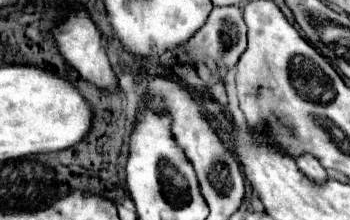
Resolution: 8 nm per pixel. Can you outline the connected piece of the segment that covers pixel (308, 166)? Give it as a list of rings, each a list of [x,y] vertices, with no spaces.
[[[302,155],[302,157],[296,161],[296,165],[298,165],[300,173],[302,173],[306,179],[310,179],[312,183],[324,183],[324,181],[328,181],[324,167],[320,167],[320,163],[318,163],[312,155]]]

